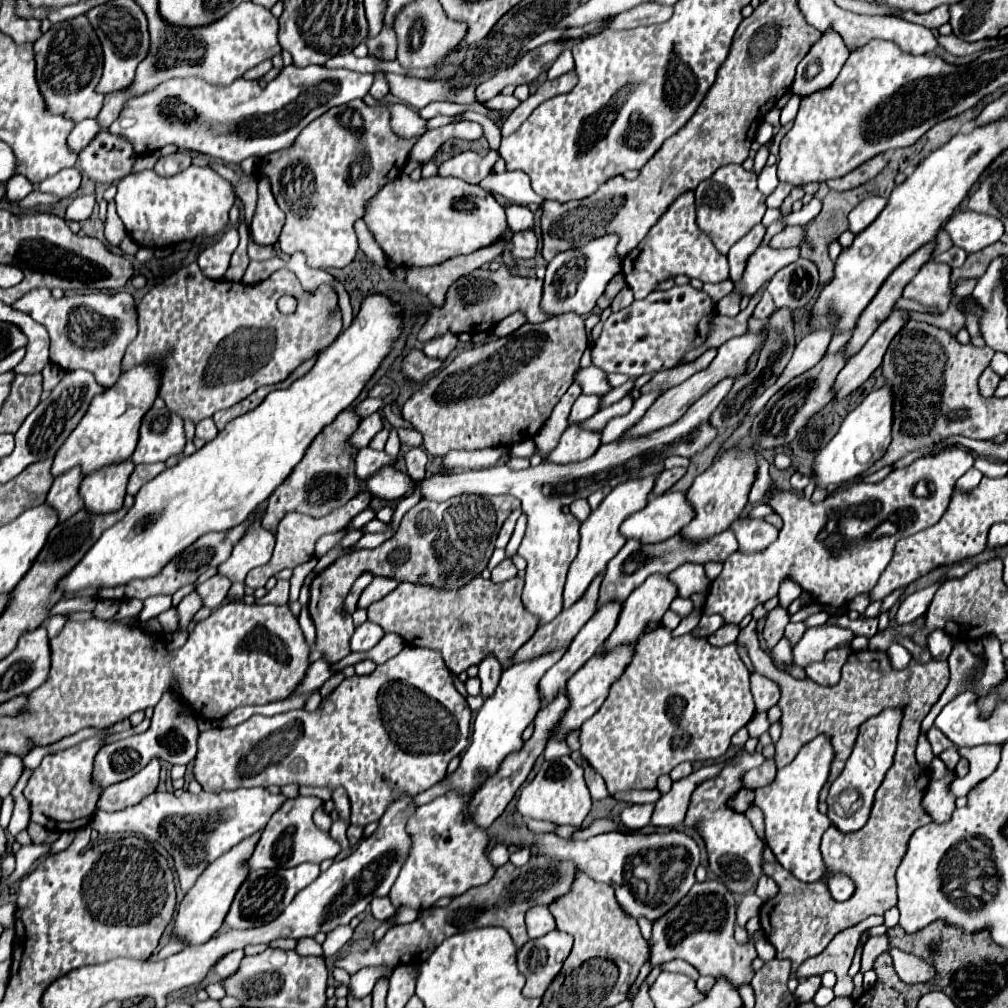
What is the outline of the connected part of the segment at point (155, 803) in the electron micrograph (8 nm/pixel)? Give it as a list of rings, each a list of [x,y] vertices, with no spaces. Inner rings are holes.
[[[264,787],[252,789],[236,789],[222,793],[198,793],[192,795],[184,791],[180,797],[174,793],[154,791],[150,797],[140,801],[134,809],[124,809],[120,813],[104,813],[96,811],[90,823],[102,835],[112,833],[138,833],[148,841],[160,843],[176,861],[174,869],[180,877],[180,887],[186,893],[200,873],[210,865],[210,861],[224,855],[228,849],[238,845],[244,837],[264,829],[270,817],[284,805],[286,795],[270,793]]]

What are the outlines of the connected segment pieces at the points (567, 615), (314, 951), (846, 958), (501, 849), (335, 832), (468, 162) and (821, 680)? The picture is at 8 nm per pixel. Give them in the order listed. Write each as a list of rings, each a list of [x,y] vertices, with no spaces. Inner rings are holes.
[[[604,571],[590,583],[586,593],[572,607],[562,609],[558,617],[554,617],[550,623],[542,625],[534,633],[528,645],[520,647],[520,653],[516,653],[516,663],[534,659],[558,647],[566,647],[576,637],[576,633],[582,629],[582,625],[596,613],[598,589],[600,589],[602,577],[604,577]]]
[[[300,939],[296,951],[298,951],[298,955],[302,955],[302,957],[324,957],[322,947],[320,947],[314,939]]]
[[[872,915],[872,917],[864,919],[860,925],[854,925],[852,929],[838,933],[820,955],[804,961],[798,967],[796,975],[798,977],[812,977],[812,975],[824,975],[826,971],[832,971],[838,977],[838,981],[834,985],[834,993],[836,995],[852,995],[854,983],[852,983],[852,977],[848,975],[848,969],[850,969],[858,939],[864,933],[864,929],[870,929],[870,927],[876,927],[882,923],[884,923],[882,917]]]
[[[496,845],[496,847],[490,851],[490,861],[492,861],[492,865],[496,865],[496,867],[508,863],[508,857],[510,857],[510,853],[508,853],[506,845]]]
[[[336,819],[334,823],[332,823],[332,829],[330,829],[330,835],[332,835],[332,839],[334,841],[338,841],[340,845],[342,845],[342,849],[346,851],[346,849],[350,849],[350,845],[348,845],[348,839],[346,839],[346,829],[350,827],[350,823],[348,821],[344,821],[344,819]]]
[[[466,151],[466,153],[458,153],[454,155],[452,159],[448,159],[446,163],[440,165],[440,171],[438,175],[442,177],[458,177],[458,179],[464,179],[466,183],[472,183],[472,185],[478,185],[492,169],[492,165],[496,163],[498,159],[498,151],[490,151],[488,155],[478,155],[478,153],[472,153],[472,151]]]
[[[850,643],[840,645],[836,649],[830,649],[826,657],[818,663],[810,663],[804,667],[804,673],[808,679],[812,679],[818,685],[834,685],[840,679],[840,669],[846,663],[848,655],[852,653]]]

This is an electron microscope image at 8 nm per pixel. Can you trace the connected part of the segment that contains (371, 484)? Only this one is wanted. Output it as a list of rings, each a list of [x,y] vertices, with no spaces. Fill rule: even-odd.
[[[384,467],[378,475],[374,475],[370,481],[364,483],[364,487],[382,499],[400,499],[418,485],[404,473],[396,471],[394,467]]]

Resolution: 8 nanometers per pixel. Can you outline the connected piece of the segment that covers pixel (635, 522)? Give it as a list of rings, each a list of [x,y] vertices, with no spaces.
[[[664,493],[652,497],[642,511],[632,513],[622,525],[620,533],[626,539],[638,539],[642,543],[660,543],[676,535],[684,525],[694,519],[694,509],[686,499],[686,493]]]

